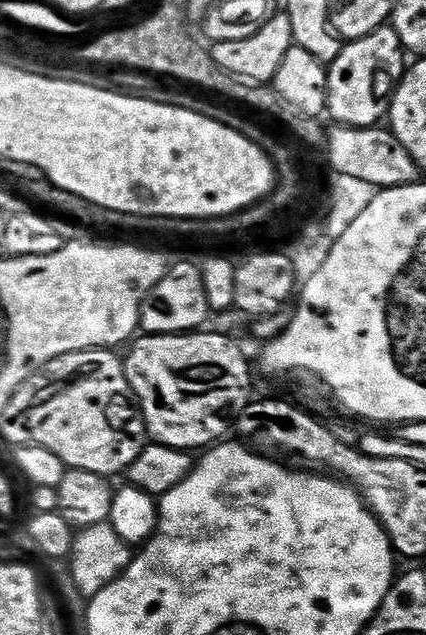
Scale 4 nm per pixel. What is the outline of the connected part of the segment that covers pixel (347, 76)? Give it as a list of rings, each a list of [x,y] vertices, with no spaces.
[[[392,26],[380,27],[364,38],[349,41],[339,56],[328,66],[326,73],[328,78],[326,112],[334,119],[333,123],[347,128],[373,128],[381,125],[387,119],[396,82],[401,80],[404,75],[402,56],[404,57],[404,49]]]

